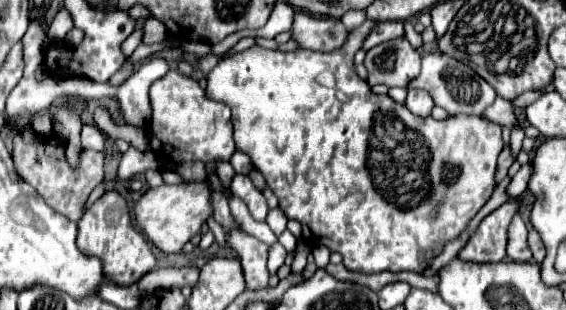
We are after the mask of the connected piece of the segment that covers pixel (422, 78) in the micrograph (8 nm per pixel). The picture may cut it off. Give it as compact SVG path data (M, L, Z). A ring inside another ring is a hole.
M426 54L422 58L422 72L418 78L410 82L408 88L422 88L430 92L434 98L434 104L444 108L450 116L456 114L484 114L484 110L494 102L496 92L494 88L478 74L474 74L472 68L466 64L446 56L446 54Z

